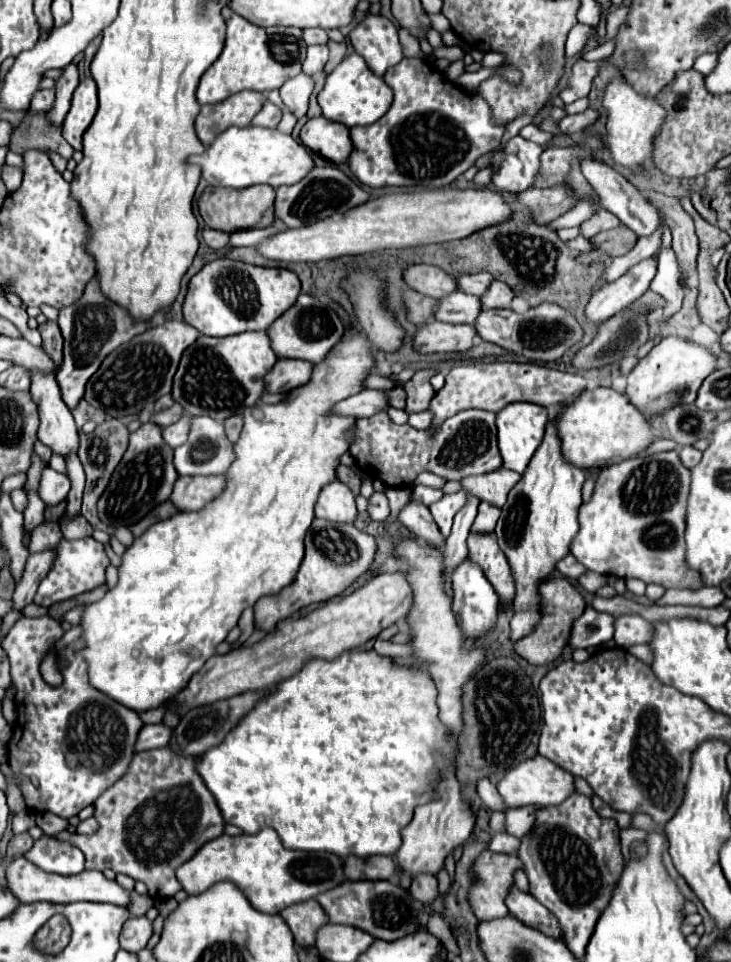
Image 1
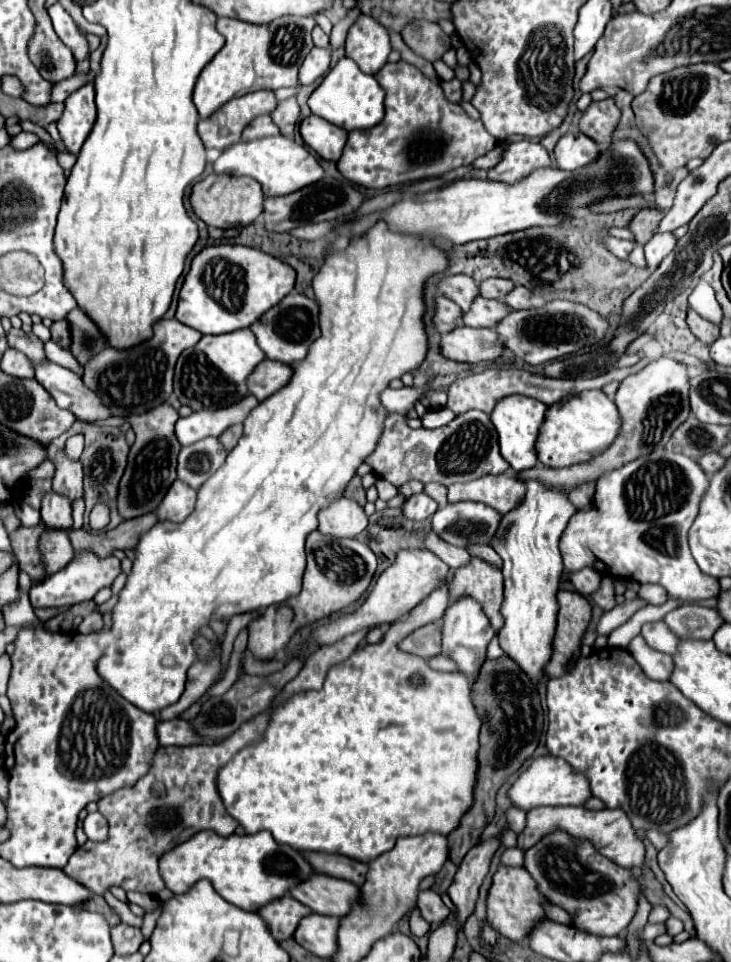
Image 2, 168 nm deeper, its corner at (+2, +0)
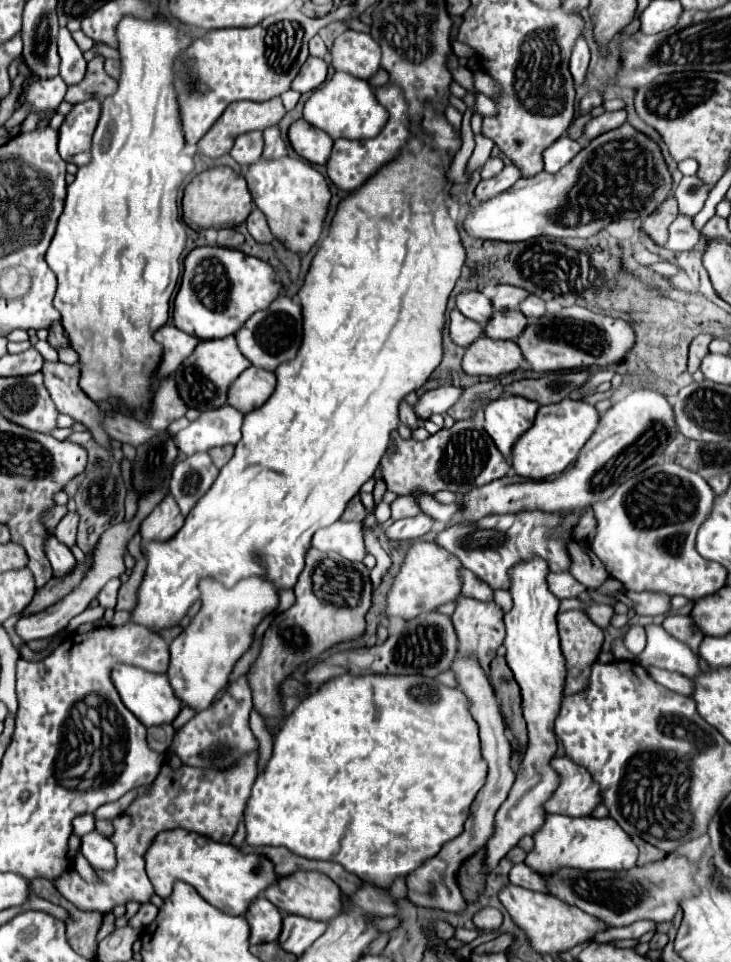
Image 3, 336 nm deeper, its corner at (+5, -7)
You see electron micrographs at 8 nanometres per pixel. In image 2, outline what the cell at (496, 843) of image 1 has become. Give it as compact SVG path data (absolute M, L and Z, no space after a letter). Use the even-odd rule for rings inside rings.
M519 847L505 849L505 853L501 855L501 863L503 865L523 865L523 851Z

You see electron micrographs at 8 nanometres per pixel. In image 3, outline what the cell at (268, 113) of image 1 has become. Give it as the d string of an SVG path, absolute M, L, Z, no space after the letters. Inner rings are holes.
M254 130L254 132L246 132L242 136L238 136L230 156L240 164L240 166L250 166L258 160L258 156L262 154L264 148L264 140L262 140L262 132Z

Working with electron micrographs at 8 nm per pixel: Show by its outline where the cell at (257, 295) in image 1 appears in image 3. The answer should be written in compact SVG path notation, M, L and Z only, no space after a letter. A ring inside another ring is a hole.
M200 246L184 258L184 274L174 300L174 326L200 340L234 334L248 316L276 300L282 282L270 264L234 248Z

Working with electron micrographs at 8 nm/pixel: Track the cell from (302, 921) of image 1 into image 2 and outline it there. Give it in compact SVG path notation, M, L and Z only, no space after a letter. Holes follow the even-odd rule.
M289 895L281 901L273 901L273 905L265 905L265 909L259 909L259 913L269 923L273 937L277 937L277 941L285 941L293 937L299 921L313 911Z

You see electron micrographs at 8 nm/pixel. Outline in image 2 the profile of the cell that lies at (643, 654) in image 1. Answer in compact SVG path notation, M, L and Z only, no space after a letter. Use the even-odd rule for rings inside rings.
M637 635L629 643L627 649L631 651L631 655L635 657L635 661L639 663L639 667L643 669L643 673L649 679L655 679L655 681L667 681L669 679L669 669L673 669L671 655L665 655L665 653L651 649L641 635Z

